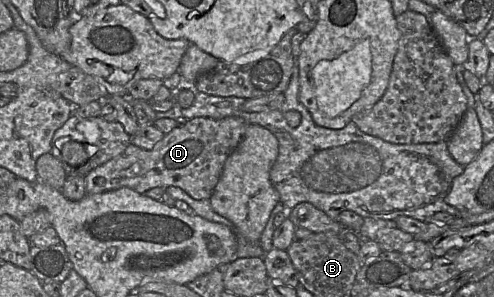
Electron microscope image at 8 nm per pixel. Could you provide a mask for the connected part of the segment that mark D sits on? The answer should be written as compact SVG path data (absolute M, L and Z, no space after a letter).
M235 116L222 119L195 117L175 127L151 150L130 143L123 153L86 175L86 194L98 194L122 187L143 194L155 187L175 186L193 199L209 199L226 159L239 145L249 125L244 119Z

